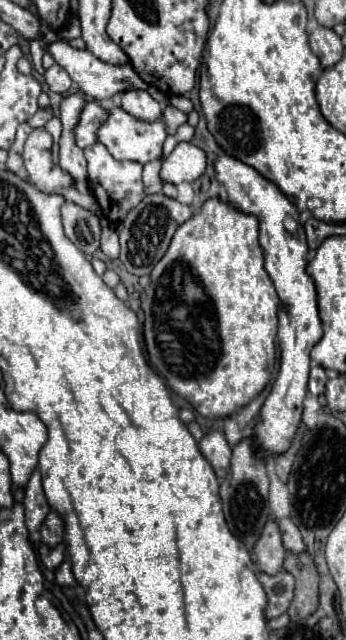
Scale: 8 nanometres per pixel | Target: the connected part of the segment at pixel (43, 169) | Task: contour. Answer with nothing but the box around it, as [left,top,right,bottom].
[23,127,99,211]

